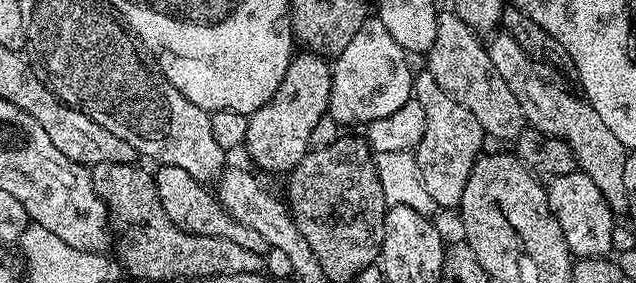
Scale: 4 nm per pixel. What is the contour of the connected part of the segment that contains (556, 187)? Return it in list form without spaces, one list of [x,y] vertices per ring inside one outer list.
[[[579,170],[562,174],[562,178],[547,181],[546,187],[552,216],[558,222],[558,226],[562,226],[566,246],[573,257],[585,260],[607,257],[612,252],[612,239],[617,221],[602,190],[598,190],[598,186],[594,186],[594,181]]]

